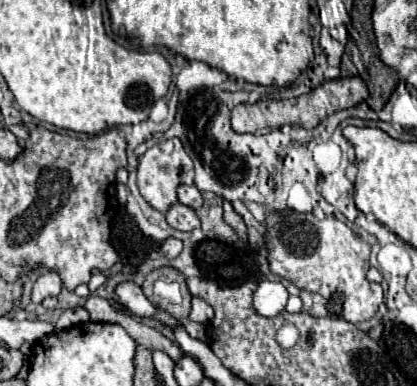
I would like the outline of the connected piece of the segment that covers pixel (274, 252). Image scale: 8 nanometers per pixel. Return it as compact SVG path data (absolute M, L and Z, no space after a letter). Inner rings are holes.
M271 212L267 220L267 246L271 272L287 278L295 286L317 292L323 298L333 294L343 296L343 318L359 324L377 314L383 302L381 284L371 284L365 276L369 270L371 246L337 218L317 220L313 214L301 212Z

